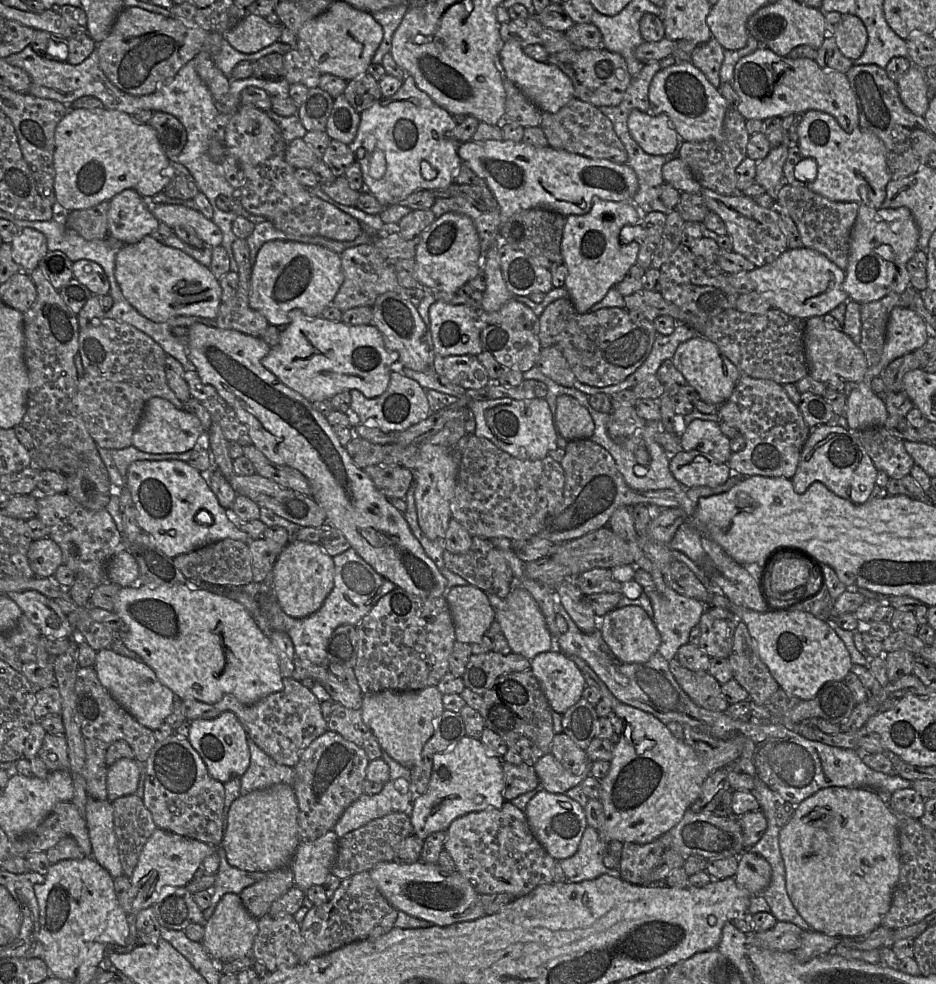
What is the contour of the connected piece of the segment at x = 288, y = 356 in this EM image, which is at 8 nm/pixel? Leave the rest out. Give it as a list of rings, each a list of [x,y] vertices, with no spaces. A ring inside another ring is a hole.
[[[300,310],[289,311],[290,323],[281,329],[280,339],[276,346],[262,358],[263,366],[272,372],[284,385],[314,403],[330,399],[341,391],[358,390],[366,398],[376,398],[387,389],[392,372],[391,366],[399,360],[397,351],[385,347],[381,332],[373,324],[348,325],[343,321],[332,321],[318,317],[307,317]]]

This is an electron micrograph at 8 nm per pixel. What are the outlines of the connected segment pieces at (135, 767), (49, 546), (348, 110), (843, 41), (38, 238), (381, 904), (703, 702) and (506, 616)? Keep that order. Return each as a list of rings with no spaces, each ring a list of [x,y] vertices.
[[[120,759],[107,771],[108,800],[135,794],[140,779],[140,768],[136,759]]]
[[[50,537],[33,540],[28,550],[28,561],[36,578],[53,579],[57,568],[63,563],[61,548]]]
[[[342,94],[334,99],[325,131],[331,139],[349,145],[357,135],[360,121],[361,115],[349,104],[344,94]]]
[[[852,14],[842,15],[833,37],[841,53],[851,60],[862,56],[868,41],[864,23]]]
[[[22,228],[10,243],[12,257],[22,271],[30,273],[47,254],[46,237],[33,228]]]
[[[368,871],[343,879],[333,896],[320,905],[312,906],[300,924],[302,949],[299,963],[306,963],[347,944],[367,939],[371,930],[379,926],[382,918],[392,909]]]
[[[676,657],[668,666],[676,682],[695,703],[711,711],[726,710],[729,704],[721,692],[721,684],[707,671],[689,670]]]
[[[522,587],[513,588],[504,598],[502,607],[495,611],[495,620],[499,623],[501,633],[506,638],[512,652],[529,661],[539,653],[554,649],[554,638],[547,627],[544,614],[530,592]]]

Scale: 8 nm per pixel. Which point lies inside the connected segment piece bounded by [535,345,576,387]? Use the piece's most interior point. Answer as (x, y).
(551, 362)

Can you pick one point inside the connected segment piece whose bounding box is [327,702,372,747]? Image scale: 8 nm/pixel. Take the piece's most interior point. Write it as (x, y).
(348, 723)

